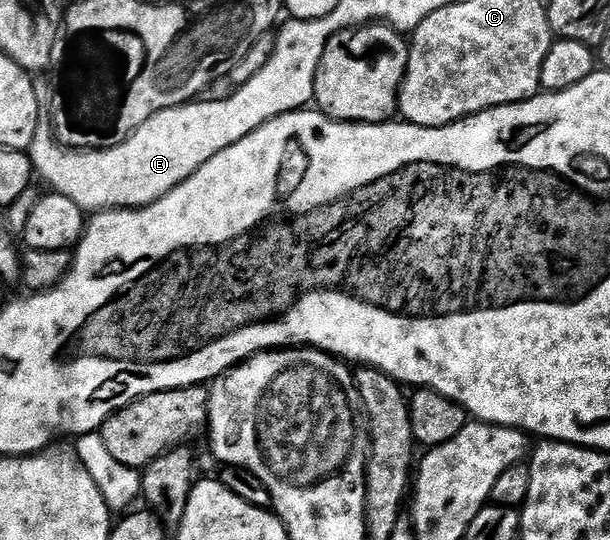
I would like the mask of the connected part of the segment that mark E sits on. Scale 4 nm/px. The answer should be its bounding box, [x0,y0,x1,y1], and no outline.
[29,19,315,214]

